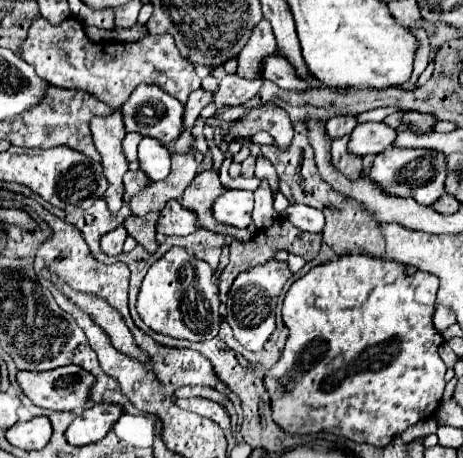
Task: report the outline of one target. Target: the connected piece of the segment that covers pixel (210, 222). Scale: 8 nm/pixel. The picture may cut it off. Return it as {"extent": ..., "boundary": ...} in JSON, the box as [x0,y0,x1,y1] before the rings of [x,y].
{"extent":[182,170,250,240],"boundary":[[[208,170],[208,172],[200,172],[192,182],[190,186],[186,188],[184,196],[182,196],[182,206],[190,208],[196,212],[198,216],[198,224],[208,228],[208,230],[214,230],[214,232],[222,232],[222,234],[228,234],[228,236],[236,236],[236,240],[250,240],[250,232],[248,230],[236,230],[236,228],[226,228],[222,224],[218,224],[214,220],[214,214],[212,214],[212,204],[214,200],[224,194],[226,188],[222,186],[220,182],[220,176],[216,170]]]}

